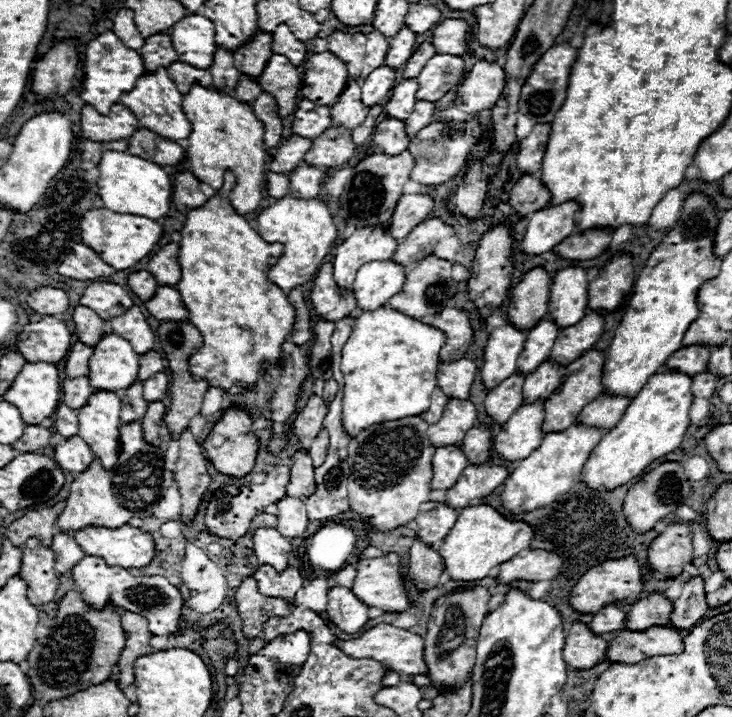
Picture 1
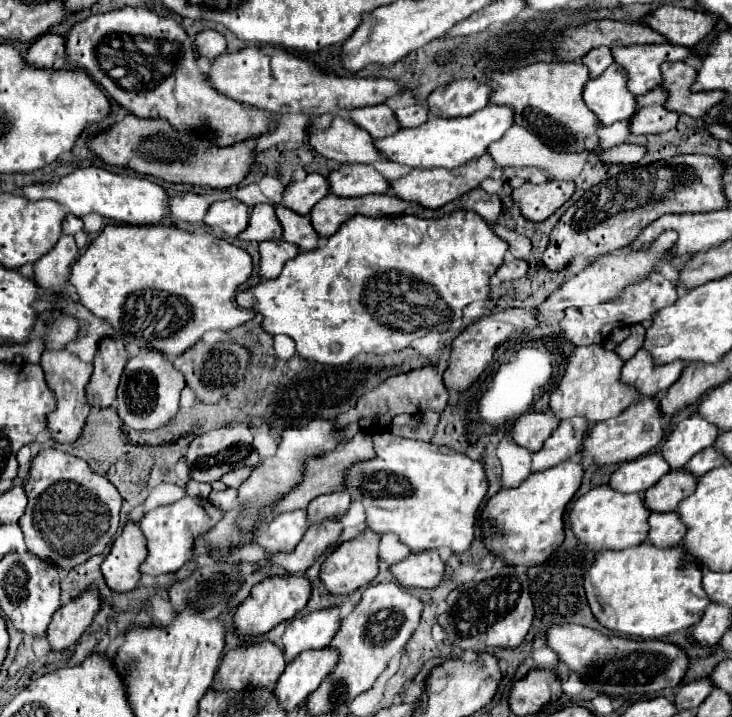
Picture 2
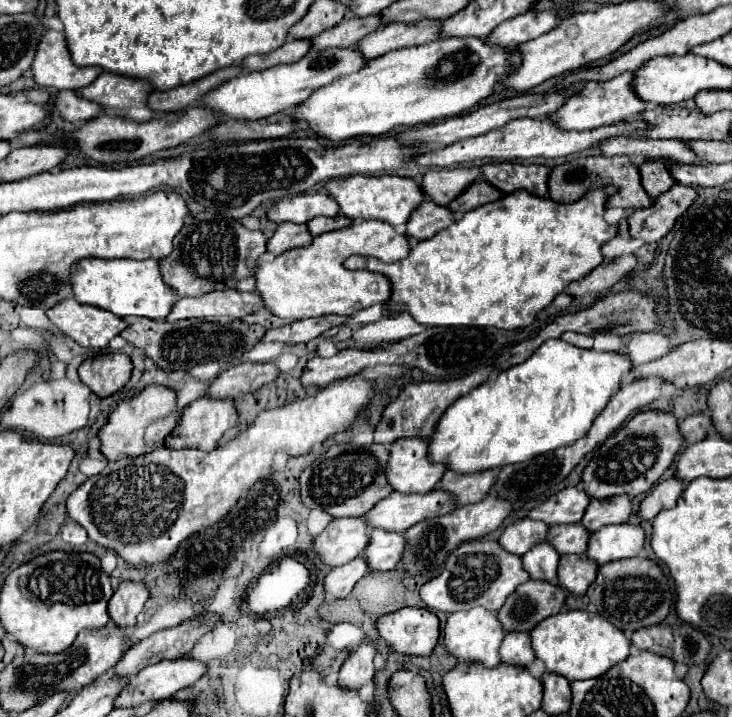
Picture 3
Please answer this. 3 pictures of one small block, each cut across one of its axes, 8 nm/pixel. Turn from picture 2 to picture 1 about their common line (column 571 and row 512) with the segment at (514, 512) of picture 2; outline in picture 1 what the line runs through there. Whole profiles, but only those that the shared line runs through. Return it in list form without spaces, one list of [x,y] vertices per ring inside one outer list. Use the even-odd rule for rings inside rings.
[[[478,504],[460,510],[454,528],[448,532],[438,552],[442,554],[452,580],[482,580],[490,574],[492,566],[510,560],[512,556],[520,554],[520,550],[528,548],[532,536],[534,528],[528,522],[508,520],[496,508],[488,504]]]

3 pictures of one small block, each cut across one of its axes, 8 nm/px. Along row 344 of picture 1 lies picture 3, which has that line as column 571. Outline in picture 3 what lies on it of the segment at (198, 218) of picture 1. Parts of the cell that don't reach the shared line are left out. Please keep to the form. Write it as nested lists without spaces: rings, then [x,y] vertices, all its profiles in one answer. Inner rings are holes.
[[[616,188],[588,190],[576,202],[556,204],[550,198],[538,198],[530,192],[512,192],[496,202],[482,204],[466,212],[450,228],[412,246],[410,254],[394,264],[384,264],[376,258],[350,256],[344,262],[348,270],[368,270],[386,276],[392,284],[392,294],[386,302],[390,312],[408,312],[424,326],[494,326],[502,330],[518,330],[534,322],[536,312],[544,310],[570,282],[584,278],[590,270],[602,264],[602,244],[616,236],[616,228],[604,220],[604,204]]]

